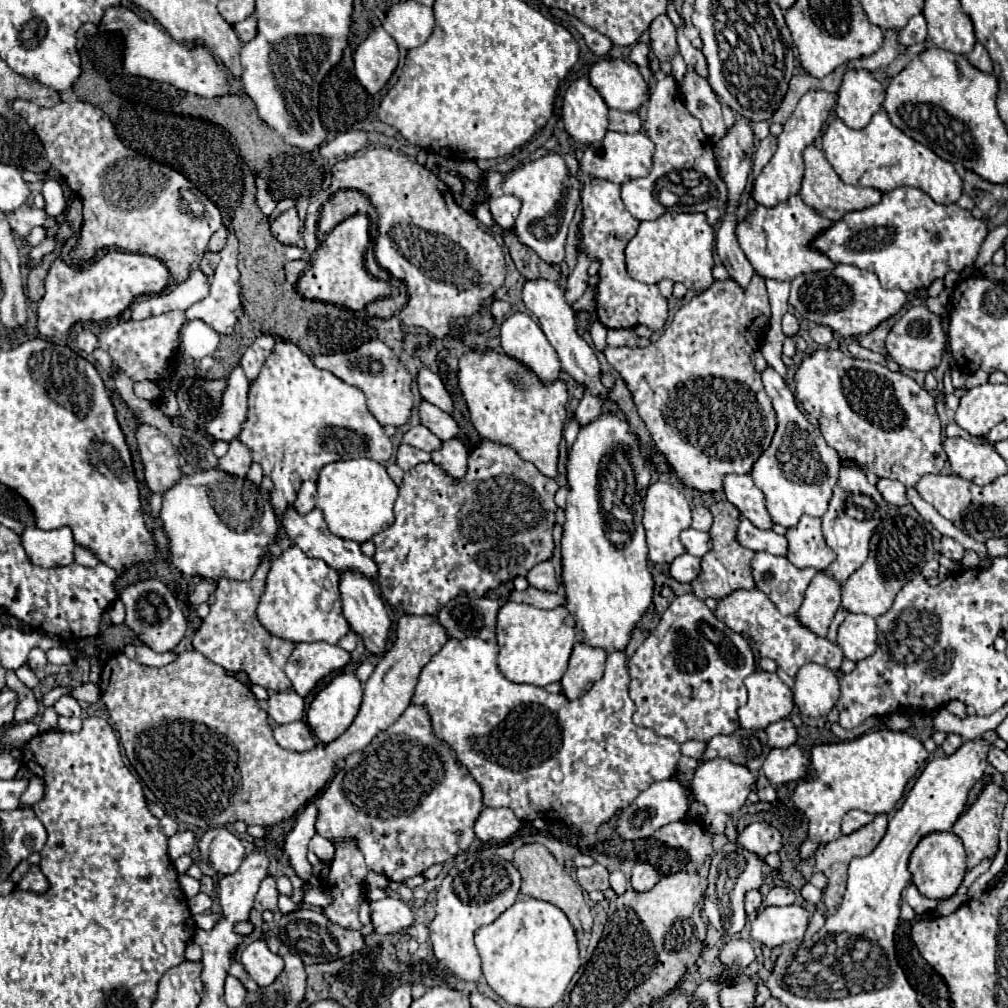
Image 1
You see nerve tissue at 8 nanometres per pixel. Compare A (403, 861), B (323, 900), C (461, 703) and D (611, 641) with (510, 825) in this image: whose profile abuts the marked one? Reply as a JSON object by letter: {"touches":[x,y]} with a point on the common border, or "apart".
{"A":{"touches":[474,822]},"B":"apart","C":{"touches":[510,809]},"D":"apart"}

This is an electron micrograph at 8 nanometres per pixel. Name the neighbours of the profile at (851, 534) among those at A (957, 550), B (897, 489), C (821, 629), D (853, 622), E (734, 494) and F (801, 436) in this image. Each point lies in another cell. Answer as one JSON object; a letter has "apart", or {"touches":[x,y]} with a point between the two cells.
{"A":"apart","B":{"touches":[881,495]},"C":{"touches":[833,578]},"D":"apart","E":"apart","F":{"touches":[832,490]}}

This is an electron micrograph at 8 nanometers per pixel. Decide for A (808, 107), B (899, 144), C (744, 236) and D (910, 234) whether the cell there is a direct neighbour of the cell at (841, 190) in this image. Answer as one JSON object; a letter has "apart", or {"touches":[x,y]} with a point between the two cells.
{"A":{"touches":[803,167]},"B":{"touches":[842,179]},"C":{"touches":[813,209]},"D":{"touches":[858,209]}}

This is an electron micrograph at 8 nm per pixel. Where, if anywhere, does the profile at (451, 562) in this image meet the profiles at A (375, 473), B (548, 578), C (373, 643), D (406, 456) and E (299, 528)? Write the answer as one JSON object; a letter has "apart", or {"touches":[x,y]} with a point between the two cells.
{"A":{"touches":[393,516]},"B":{"touches":[535,565]},"C":{"touches":[383,598]},"D":{"touches":[416,465]},"E":{"touches":[376,567]}}

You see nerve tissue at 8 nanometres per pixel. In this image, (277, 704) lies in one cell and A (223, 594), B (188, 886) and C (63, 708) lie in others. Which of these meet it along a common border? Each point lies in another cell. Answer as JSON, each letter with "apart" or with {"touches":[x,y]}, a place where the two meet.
{"A":{"touches":[282,691]},"B":"apart","C":"apart"}

